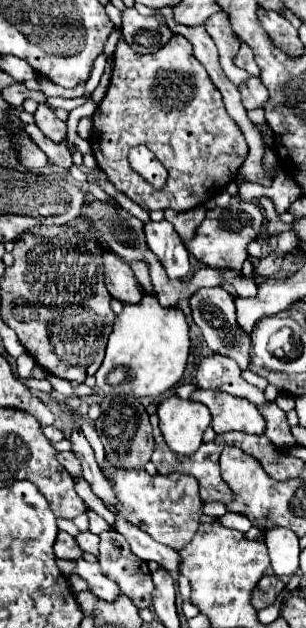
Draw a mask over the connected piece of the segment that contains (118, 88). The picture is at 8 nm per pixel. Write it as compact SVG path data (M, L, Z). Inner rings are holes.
M179 34L153 54L137 54L127 42L119 40L113 54L111 84L93 114L89 142L99 168L109 176L115 188L125 192L147 212L165 208L187 212L203 206L213 198L215 190L223 192L247 158L247 142L241 128L227 114L221 92L193 56L189 40ZM187 94L193 94L193 98L185 100ZM137 144L145 144L169 170L169 180L163 190L151 188L129 168L127 150Z

